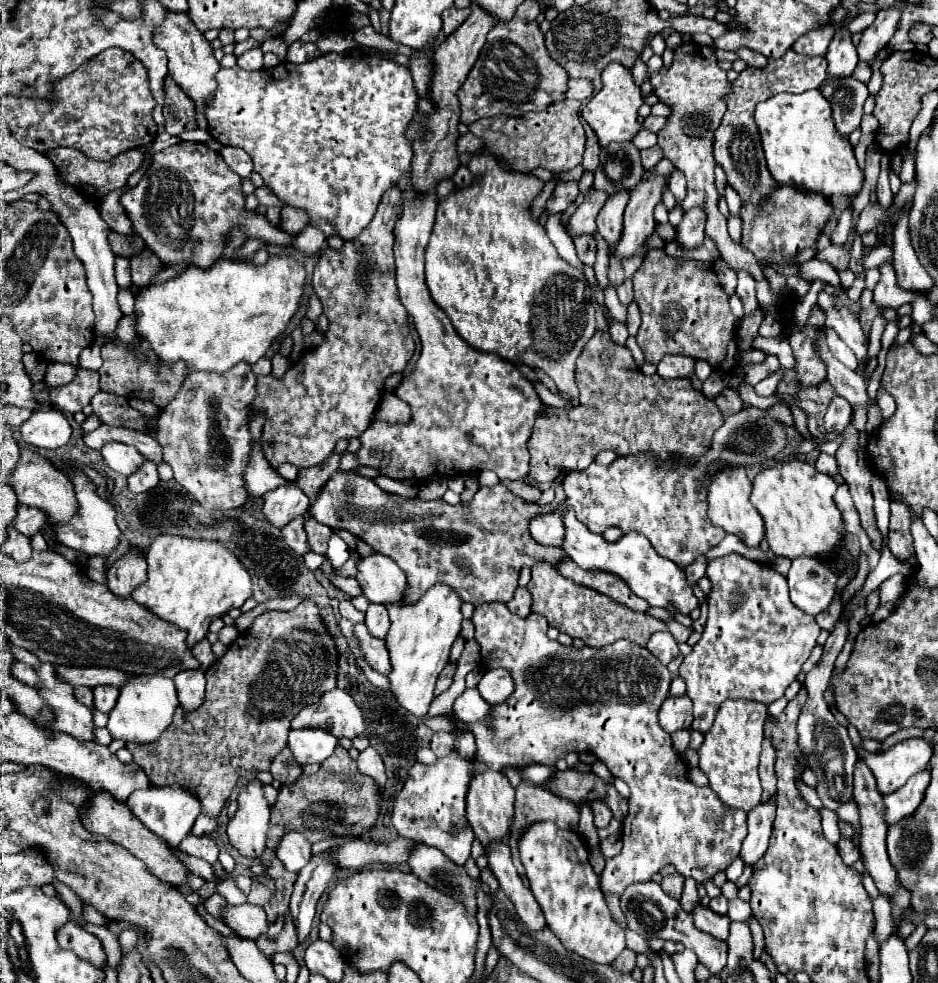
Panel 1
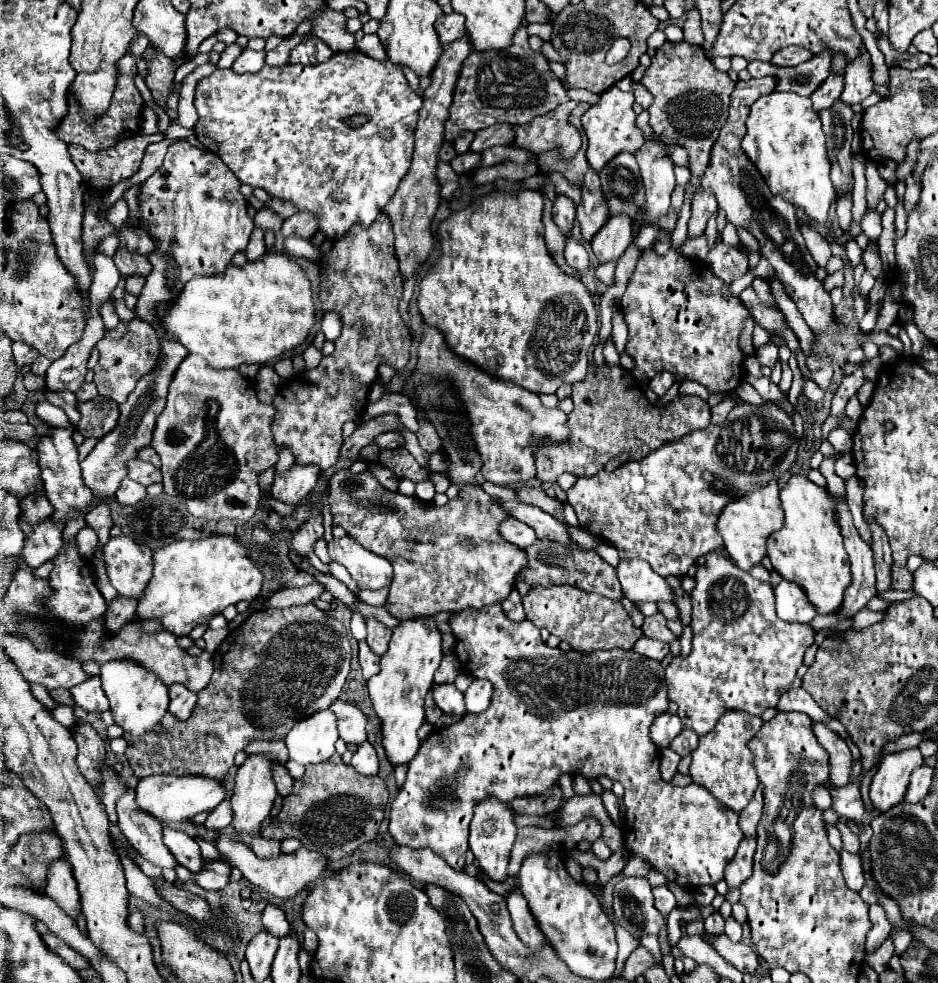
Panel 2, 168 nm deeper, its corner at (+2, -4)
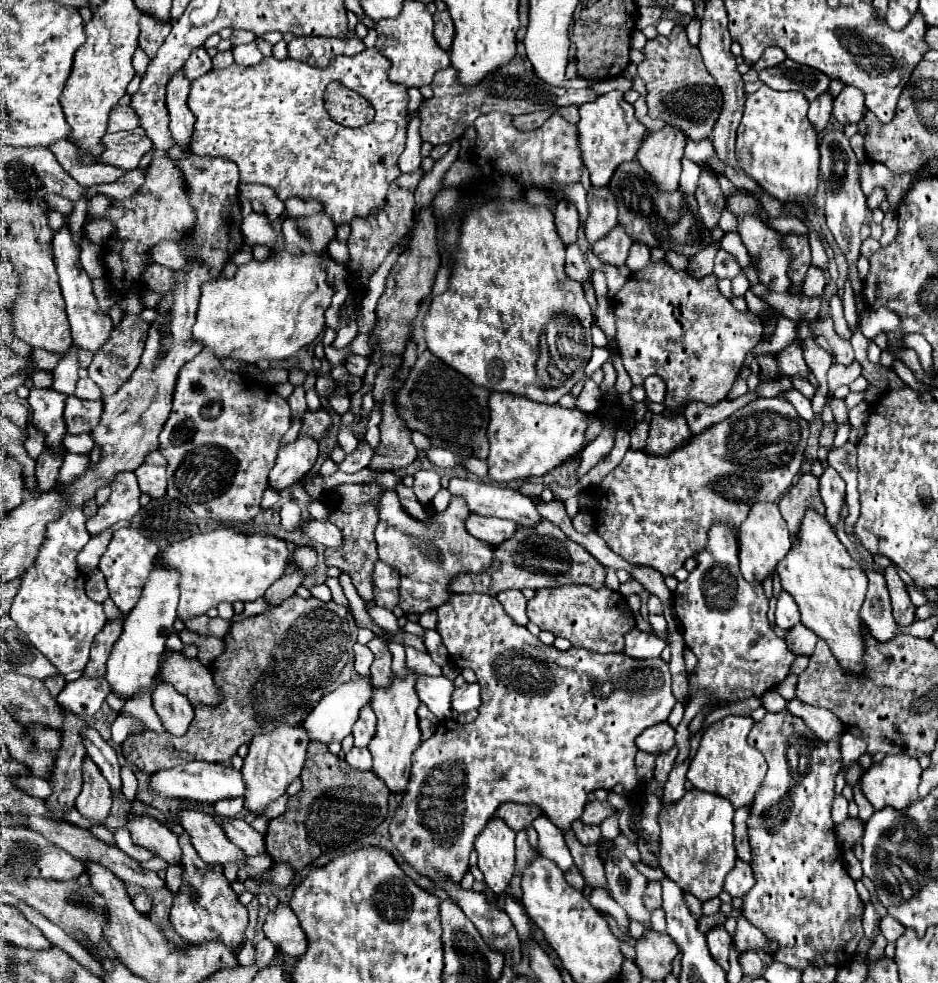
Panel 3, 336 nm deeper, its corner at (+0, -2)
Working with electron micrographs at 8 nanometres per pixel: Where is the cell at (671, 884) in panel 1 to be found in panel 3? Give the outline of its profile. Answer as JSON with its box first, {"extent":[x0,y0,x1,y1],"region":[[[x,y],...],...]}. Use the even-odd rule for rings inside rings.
{"extent":[645,881,663,911],"region":[[[653,881],[653,883],[649,883],[647,885],[647,891],[645,891],[645,907],[649,909],[649,911],[655,911],[655,909],[659,909],[662,906],[663,897],[662,897],[662,887],[657,883],[657,881]]]}

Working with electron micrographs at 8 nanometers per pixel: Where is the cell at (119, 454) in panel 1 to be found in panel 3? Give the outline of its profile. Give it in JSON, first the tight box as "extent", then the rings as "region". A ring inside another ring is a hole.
{"extent":[135,463,167,497],"region":[[[143,463],[135,471],[135,475],[139,479],[139,487],[143,493],[149,493],[151,497],[163,497],[165,495],[165,485],[167,485],[165,467],[155,467],[155,465]]]}

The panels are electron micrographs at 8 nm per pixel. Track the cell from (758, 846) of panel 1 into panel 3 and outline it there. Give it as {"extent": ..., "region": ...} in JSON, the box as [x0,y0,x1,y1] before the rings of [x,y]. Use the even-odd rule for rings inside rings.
{"extent":[725,859,755,897],"region":[[[737,859],[735,867],[727,873],[727,879],[725,879],[725,891],[731,895],[731,897],[743,897],[751,887],[753,887],[755,879],[753,879],[753,869],[749,863]]]}

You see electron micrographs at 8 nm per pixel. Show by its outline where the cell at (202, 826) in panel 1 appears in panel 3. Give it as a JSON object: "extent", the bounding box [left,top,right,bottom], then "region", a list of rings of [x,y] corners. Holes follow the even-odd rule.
{"extent":[213,797,243,819],"region":[[[243,797],[225,799],[225,801],[219,801],[213,807],[215,807],[215,813],[219,813],[223,819],[233,819],[243,811]]]}

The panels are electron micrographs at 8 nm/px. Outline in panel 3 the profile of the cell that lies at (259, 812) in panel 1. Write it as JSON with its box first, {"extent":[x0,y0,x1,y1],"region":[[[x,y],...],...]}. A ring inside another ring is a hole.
{"extent":[241,727,309,815],"region":[[[281,727],[267,735],[257,735],[249,743],[249,753],[243,759],[241,775],[245,781],[245,809],[263,815],[267,805],[277,801],[289,787],[293,779],[299,777],[301,767],[305,763],[305,749],[309,745],[309,737],[305,737],[305,731],[299,727]]]}

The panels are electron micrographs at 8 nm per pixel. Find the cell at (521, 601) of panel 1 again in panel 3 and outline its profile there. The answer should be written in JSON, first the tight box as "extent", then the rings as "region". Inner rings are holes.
{"extent":[497,591,527,625],"region":[[[503,591],[497,595],[499,603],[505,607],[505,613],[517,623],[517,625],[527,625],[527,613],[525,613],[525,597],[521,591]]]}

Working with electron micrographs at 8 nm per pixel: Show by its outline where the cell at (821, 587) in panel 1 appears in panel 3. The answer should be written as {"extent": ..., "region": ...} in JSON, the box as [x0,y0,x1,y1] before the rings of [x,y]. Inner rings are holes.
{"extent":[775,591,799,629],"region":[[[781,591],[781,595],[777,597],[777,611],[775,611],[775,621],[781,629],[789,629],[793,625],[799,623],[799,607],[795,603],[795,599],[787,593]]]}

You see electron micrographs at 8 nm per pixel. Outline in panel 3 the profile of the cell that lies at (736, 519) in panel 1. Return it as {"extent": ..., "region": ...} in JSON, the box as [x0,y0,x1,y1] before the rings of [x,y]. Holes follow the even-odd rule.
{"extent":[737,503,791,581],"region":[[[753,503],[747,519],[739,527],[737,539],[739,539],[739,565],[747,581],[763,581],[769,573],[773,573],[777,561],[785,557],[791,545],[791,535],[777,503]]]}

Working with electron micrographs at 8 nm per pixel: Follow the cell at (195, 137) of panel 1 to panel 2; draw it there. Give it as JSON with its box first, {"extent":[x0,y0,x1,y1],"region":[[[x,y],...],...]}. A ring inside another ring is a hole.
{"extent":[69,134,164,191],"region":[[[163,134],[133,135],[131,139],[121,139],[115,147],[109,147],[107,151],[97,151],[97,153],[91,153],[91,151],[79,147],[79,145],[69,145],[69,153],[71,153],[75,167],[83,175],[83,179],[85,179],[85,183],[87,183],[89,189],[93,187],[95,191],[101,191],[101,189],[109,191],[109,187],[113,187],[119,181],[125,181],[125,179],[129,179],[131,175],[137,173],[137,169],[141,165],[141,159],[145,155],[147,145],[159,142],[164,138]]]}

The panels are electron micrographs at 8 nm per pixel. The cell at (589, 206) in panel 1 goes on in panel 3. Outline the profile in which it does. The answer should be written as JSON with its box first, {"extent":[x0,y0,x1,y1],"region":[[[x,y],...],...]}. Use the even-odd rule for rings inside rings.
{"extent":[585,187,617,243],"region":[[[589,187],[587,191],[589,217],[585,221],[585,237],[589,243],[605,237],[617,225],[617,205],[613,201],[613,193],[607,187]]]}

